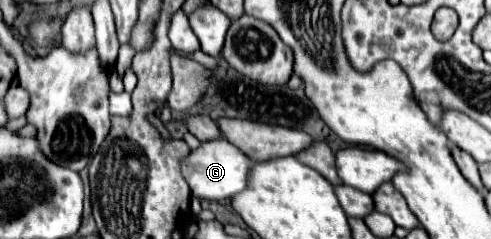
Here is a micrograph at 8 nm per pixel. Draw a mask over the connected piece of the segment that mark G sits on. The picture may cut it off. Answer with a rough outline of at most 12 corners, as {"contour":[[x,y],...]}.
{"contour":[[226,138],[180,160],[192,196],[226,200],[246,188],[250,160]]}

